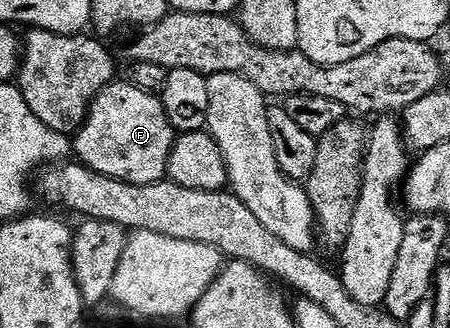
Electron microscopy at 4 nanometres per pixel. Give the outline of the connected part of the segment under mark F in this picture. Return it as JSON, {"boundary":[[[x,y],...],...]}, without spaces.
{"boundary":[[[114,80],[102,88],[90,104],[89,114],[86,115],[84,124],[72,139],[71,150],[76,161],[88,170],[94,170],[103,176],[118,178],[127,184],[142,186],[166,181],[167,160],[171,156],[174,137],[173,125],[167,120],[167,114],[158,95],[139,92],[139,88],[135,88],[127,80],[121,80],[121,82]]]}

